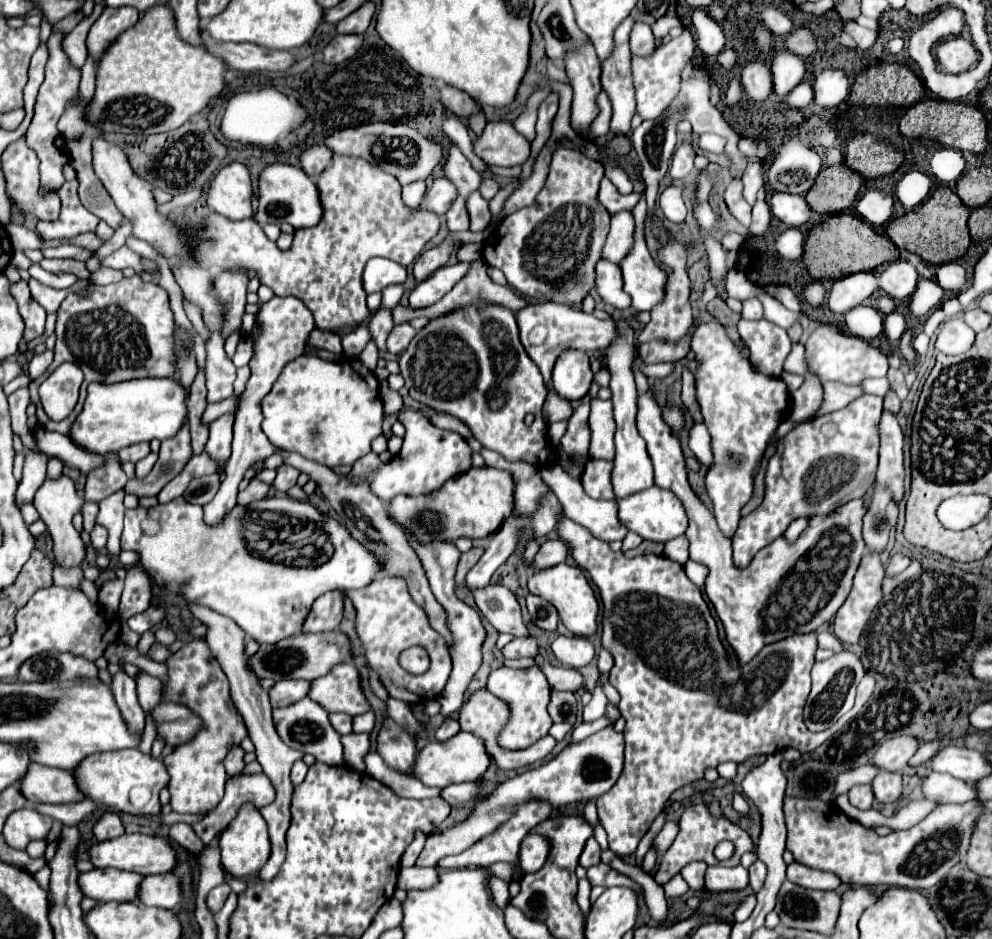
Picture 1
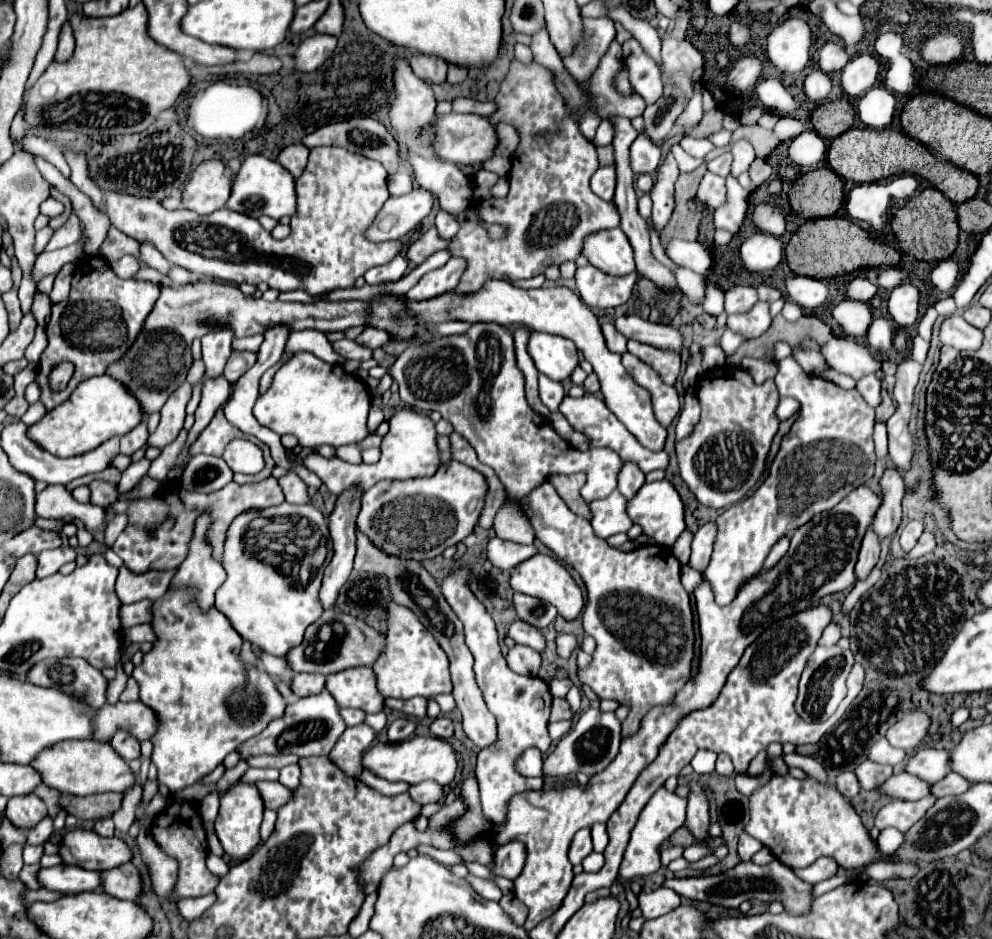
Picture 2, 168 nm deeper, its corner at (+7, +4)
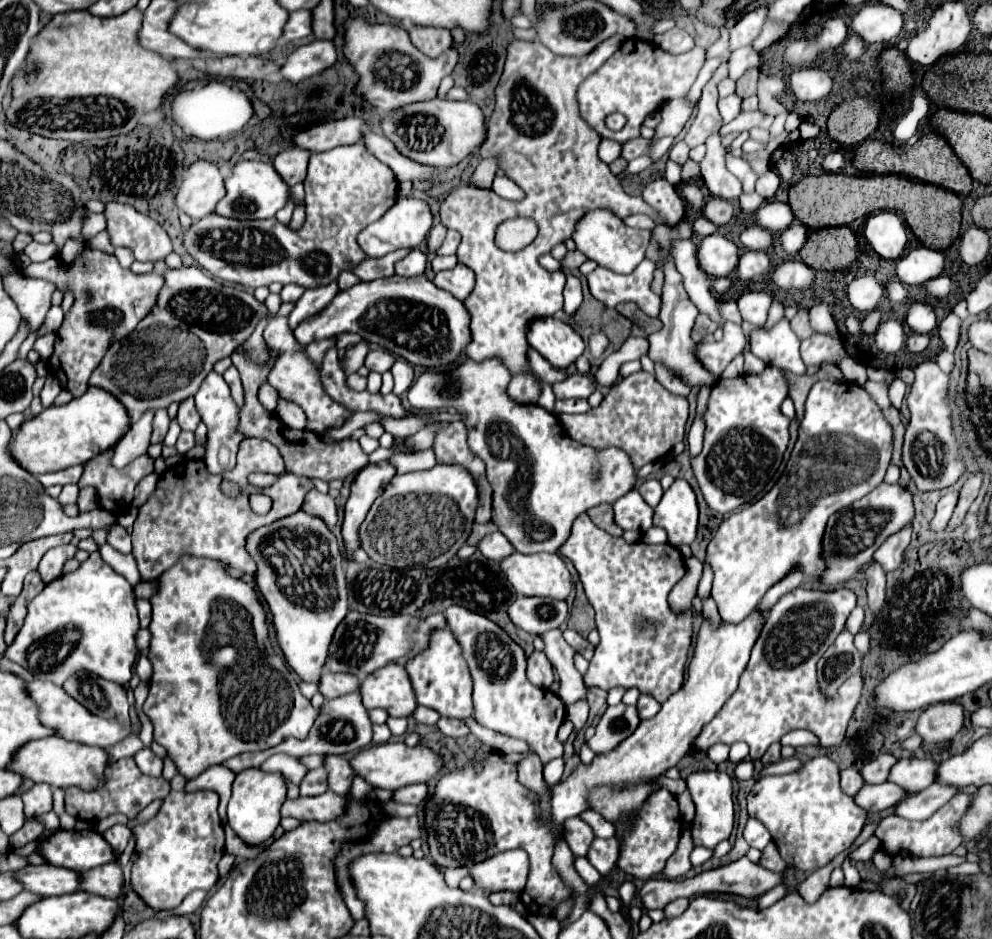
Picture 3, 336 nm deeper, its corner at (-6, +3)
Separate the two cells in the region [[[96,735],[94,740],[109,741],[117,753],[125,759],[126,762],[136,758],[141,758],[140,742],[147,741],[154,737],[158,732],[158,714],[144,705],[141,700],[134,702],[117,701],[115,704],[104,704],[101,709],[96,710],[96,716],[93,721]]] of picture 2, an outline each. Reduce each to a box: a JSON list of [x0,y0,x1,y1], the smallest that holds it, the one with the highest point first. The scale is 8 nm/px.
[[93,700,158,742],[109,730,141,762]]

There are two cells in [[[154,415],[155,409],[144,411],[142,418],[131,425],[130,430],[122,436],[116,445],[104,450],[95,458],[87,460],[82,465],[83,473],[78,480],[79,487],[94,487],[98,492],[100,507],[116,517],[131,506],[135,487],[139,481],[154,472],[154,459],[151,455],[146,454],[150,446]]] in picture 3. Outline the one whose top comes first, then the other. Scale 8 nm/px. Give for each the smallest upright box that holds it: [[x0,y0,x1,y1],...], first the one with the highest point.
[[112,409,155,468],[78,446,154,517]]

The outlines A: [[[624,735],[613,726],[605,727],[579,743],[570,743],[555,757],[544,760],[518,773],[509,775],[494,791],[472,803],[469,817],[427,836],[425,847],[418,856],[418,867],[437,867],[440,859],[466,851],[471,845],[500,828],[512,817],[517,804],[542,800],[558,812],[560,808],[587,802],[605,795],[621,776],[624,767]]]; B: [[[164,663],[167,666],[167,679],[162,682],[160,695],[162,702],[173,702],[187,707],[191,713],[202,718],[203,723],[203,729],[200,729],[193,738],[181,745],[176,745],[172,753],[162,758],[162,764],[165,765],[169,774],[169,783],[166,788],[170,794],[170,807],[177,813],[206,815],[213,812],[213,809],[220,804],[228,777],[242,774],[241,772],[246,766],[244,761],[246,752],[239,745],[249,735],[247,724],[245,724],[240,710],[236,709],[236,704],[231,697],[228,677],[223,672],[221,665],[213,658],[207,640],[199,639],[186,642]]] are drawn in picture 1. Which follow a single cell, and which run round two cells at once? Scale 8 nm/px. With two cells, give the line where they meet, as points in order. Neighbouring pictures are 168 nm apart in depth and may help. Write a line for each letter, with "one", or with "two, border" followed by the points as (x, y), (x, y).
A: one
B: two, border (238, 746), (233, 746), (223, 759), (223, 766), (228, 776)

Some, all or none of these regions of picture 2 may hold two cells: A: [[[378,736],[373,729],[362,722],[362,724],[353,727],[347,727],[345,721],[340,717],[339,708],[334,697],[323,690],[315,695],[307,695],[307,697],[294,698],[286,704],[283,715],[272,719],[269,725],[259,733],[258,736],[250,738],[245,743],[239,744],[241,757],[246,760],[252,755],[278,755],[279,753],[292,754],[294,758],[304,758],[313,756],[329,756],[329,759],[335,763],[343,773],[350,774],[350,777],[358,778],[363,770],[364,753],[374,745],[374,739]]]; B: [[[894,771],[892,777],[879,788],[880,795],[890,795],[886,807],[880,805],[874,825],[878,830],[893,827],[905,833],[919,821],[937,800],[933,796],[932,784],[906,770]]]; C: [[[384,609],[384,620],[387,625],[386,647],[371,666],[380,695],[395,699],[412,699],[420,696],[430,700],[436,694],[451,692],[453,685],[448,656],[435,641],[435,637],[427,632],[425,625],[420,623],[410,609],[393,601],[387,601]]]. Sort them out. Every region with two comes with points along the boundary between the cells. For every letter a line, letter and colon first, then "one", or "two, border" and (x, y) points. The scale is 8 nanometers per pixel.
A: two, border (347, 727), (329, 751), (329, 755)
B: two, border (932, 796), (924, 796), (915, 800), (890, 799)
C: one

